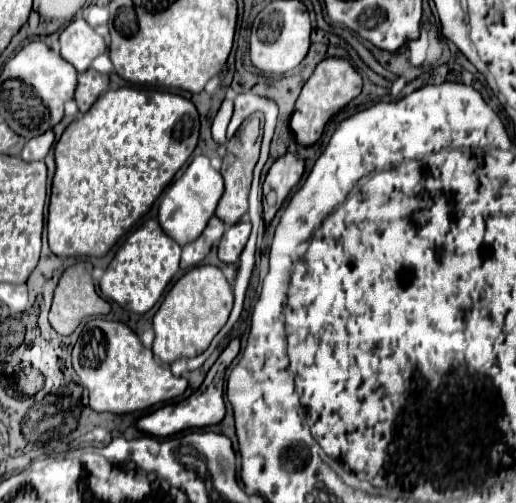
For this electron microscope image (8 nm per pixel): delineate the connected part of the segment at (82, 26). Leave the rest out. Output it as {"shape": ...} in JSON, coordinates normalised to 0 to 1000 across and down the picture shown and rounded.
{"shape":[[[153,32],[118,64],[118,111],[141,127],[153,147],[172,139],[180,115],[207,99],[200,74],[209,78],[209,56],[190,58],[196,72]]]}

